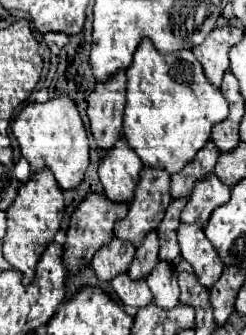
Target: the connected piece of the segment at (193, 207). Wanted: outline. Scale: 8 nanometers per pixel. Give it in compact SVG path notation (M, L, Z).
M210 174L210 178L202 178L198 186L194 186L192 196L188 204L182 210L180 220L186 224L198 224L206 226L212 210L230 198L230 188L224 182L218 182L216 174Z

